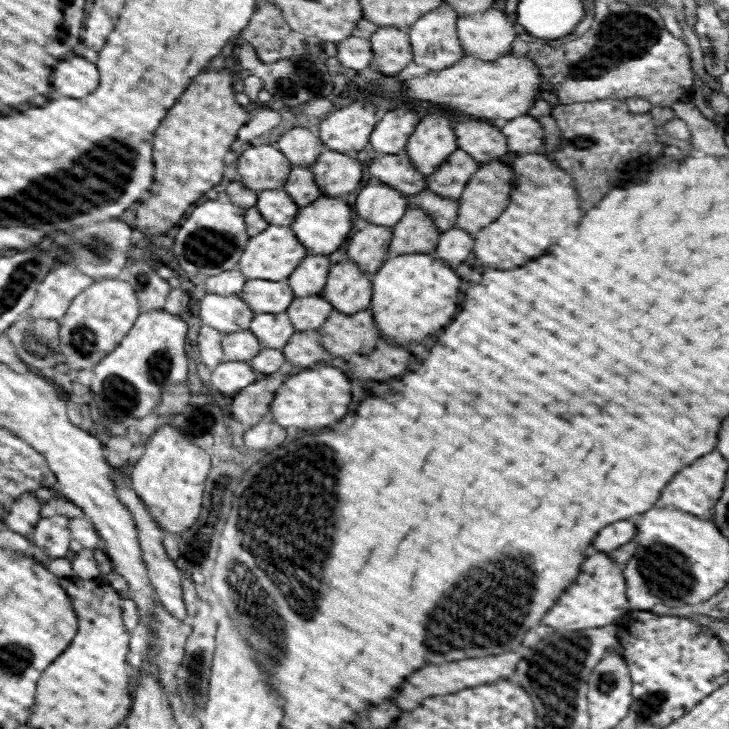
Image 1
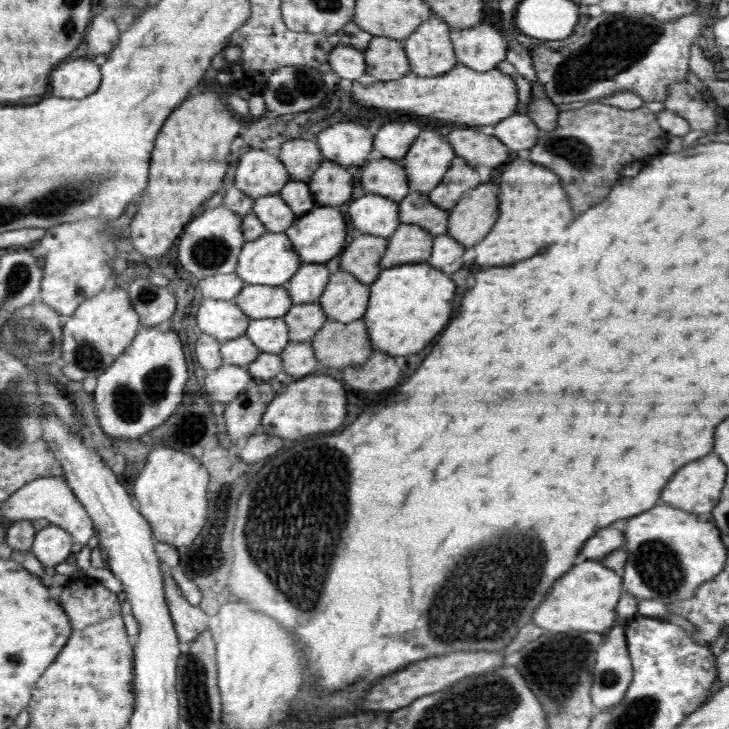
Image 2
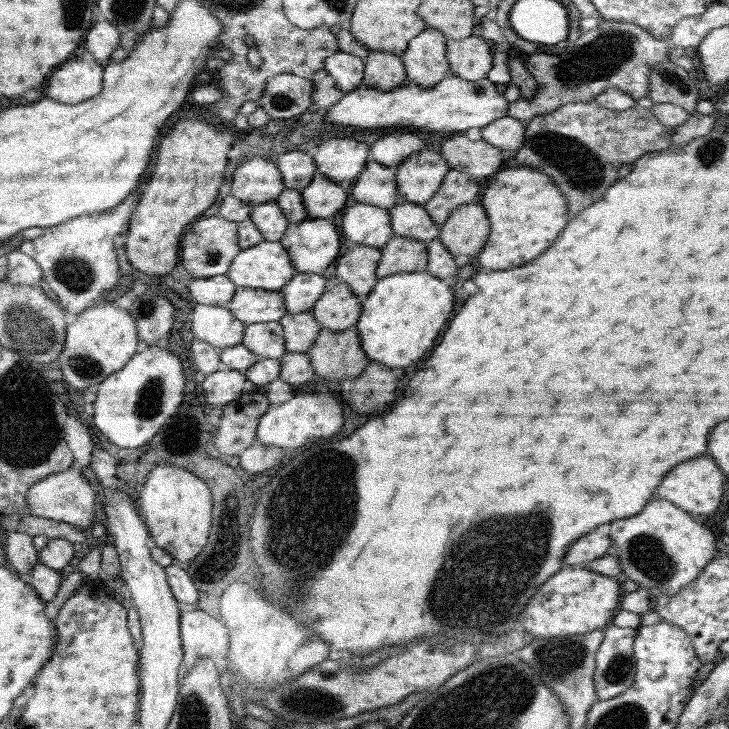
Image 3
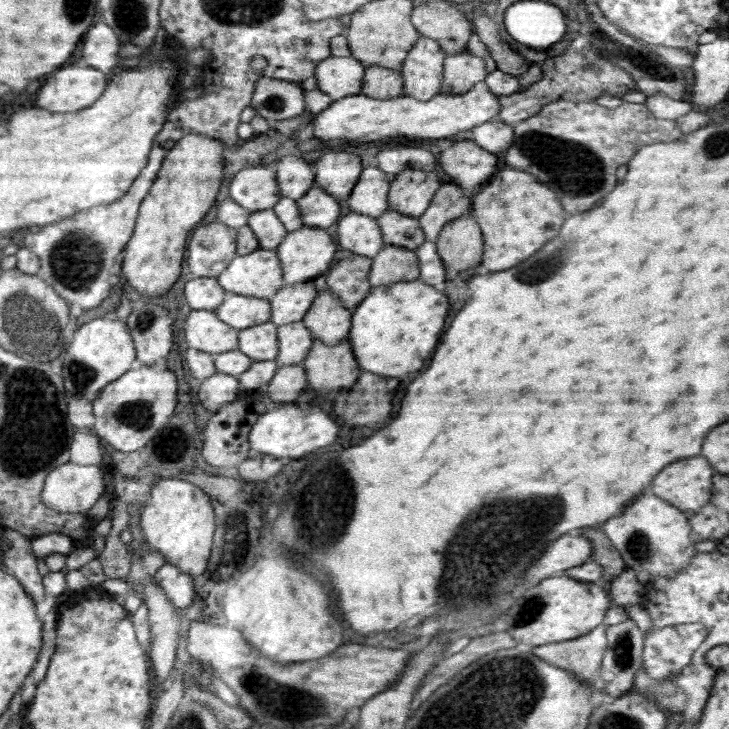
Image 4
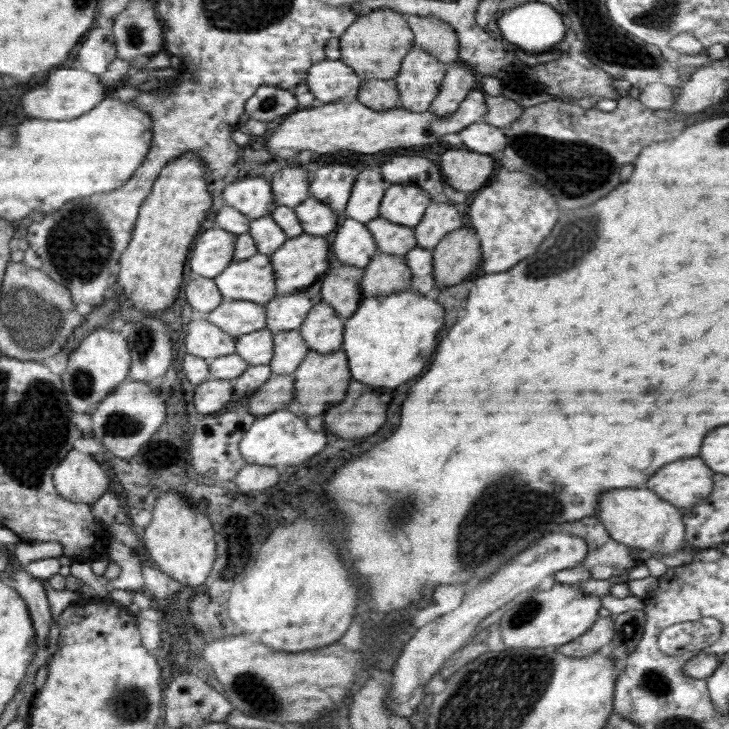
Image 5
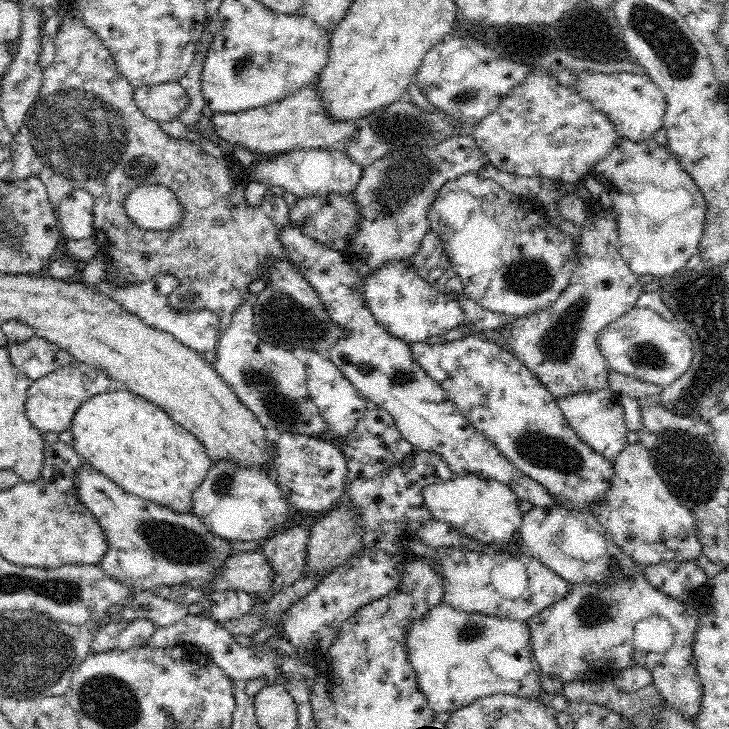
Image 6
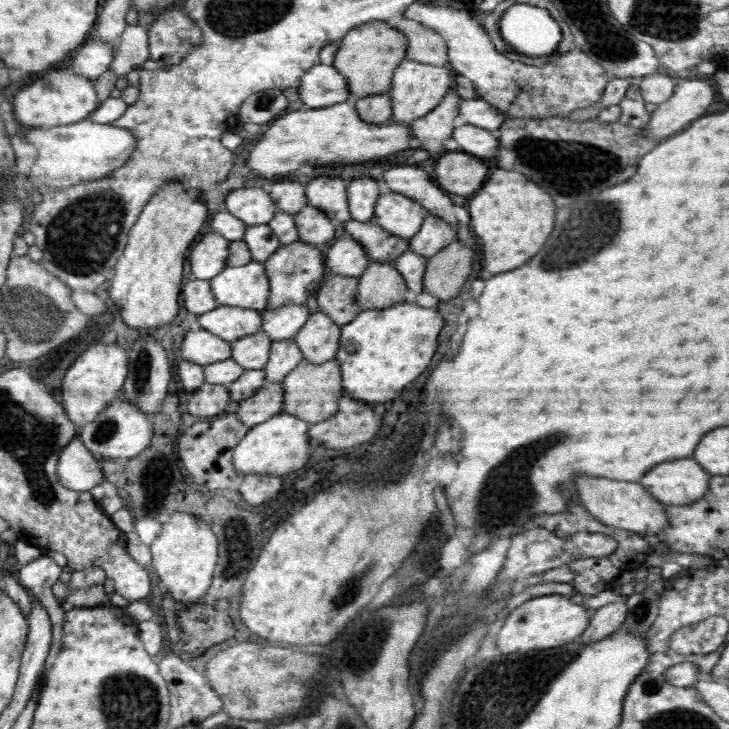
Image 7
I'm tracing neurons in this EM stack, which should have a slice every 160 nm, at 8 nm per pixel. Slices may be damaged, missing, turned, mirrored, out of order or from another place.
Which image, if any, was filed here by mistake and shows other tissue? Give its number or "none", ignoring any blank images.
6

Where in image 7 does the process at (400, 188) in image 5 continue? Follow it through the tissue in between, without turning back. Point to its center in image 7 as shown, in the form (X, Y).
(401, 216)

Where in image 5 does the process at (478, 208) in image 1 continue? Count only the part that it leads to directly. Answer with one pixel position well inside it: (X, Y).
(456, 256)

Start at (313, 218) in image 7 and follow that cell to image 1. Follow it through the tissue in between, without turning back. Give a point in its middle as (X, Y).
(337, 174)

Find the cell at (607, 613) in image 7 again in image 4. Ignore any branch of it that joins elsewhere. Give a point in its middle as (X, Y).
(583, 656)

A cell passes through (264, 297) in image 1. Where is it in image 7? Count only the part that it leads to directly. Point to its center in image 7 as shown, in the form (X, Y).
(231, 323)

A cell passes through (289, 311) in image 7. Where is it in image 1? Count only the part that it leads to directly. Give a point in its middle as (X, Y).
(311, 277)

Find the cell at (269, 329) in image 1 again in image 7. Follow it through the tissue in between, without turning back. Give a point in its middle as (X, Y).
(252, 353)

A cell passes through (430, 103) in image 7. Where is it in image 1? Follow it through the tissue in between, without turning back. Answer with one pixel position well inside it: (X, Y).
(434, 39)

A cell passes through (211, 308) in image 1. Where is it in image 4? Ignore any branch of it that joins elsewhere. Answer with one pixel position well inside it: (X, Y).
(206, 332)

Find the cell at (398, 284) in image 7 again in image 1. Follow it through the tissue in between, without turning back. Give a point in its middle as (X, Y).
(416, 233)

